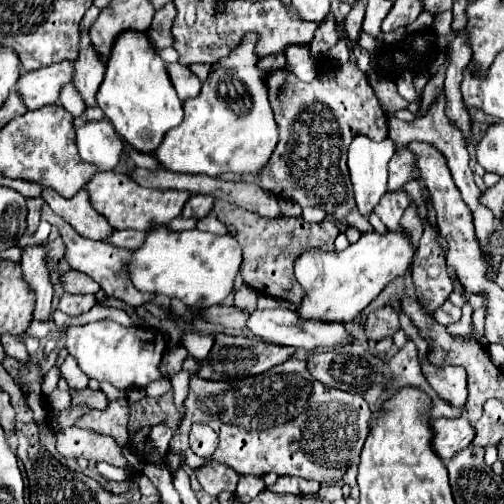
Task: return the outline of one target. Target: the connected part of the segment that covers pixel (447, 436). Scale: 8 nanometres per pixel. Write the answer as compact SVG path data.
M462 416L456 420L446 420L446 418L432 420L430 428L434 432L432 448L442 458L442 462L450 462L450 458L460 450L468 448L474 438L474 428Z

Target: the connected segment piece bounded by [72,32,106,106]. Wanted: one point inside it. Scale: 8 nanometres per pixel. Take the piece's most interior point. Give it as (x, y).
(88, 73)

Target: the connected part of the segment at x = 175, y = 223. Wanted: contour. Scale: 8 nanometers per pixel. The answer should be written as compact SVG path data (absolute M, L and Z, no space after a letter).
M179 216L172 220L167 226L175 232L191 230L195 228L196 220L194 218L184 219L183 217Z

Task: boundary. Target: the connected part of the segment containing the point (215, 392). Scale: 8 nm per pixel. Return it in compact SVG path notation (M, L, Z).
M296 358L258 376L234 382L212 382L192 376L184 408L184 418L168 444L168 452L184 458L190 468L198 468L204 462L188 448L188 430L194 422L206 422L220 436L214 460L234 468L238 474L264 476L274 472L278 476L290 474L320 484L340 480L360 460L372 418L360 394L322 386L312 378L306 362Z

